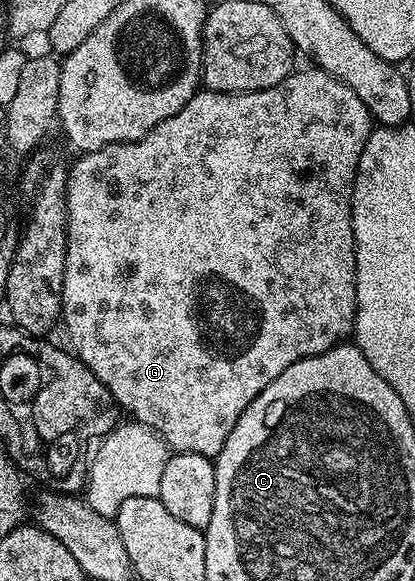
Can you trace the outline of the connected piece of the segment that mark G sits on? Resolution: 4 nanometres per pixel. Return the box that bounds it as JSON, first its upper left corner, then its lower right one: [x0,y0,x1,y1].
[62,68,373,459]

